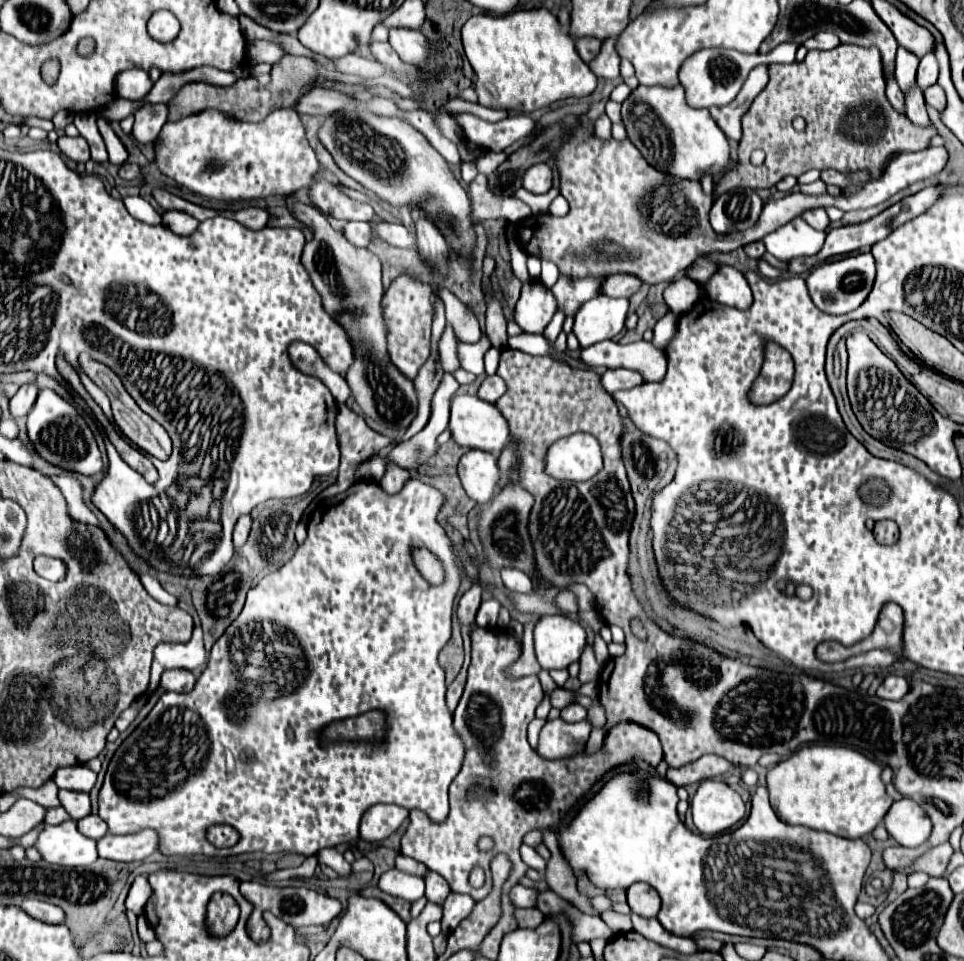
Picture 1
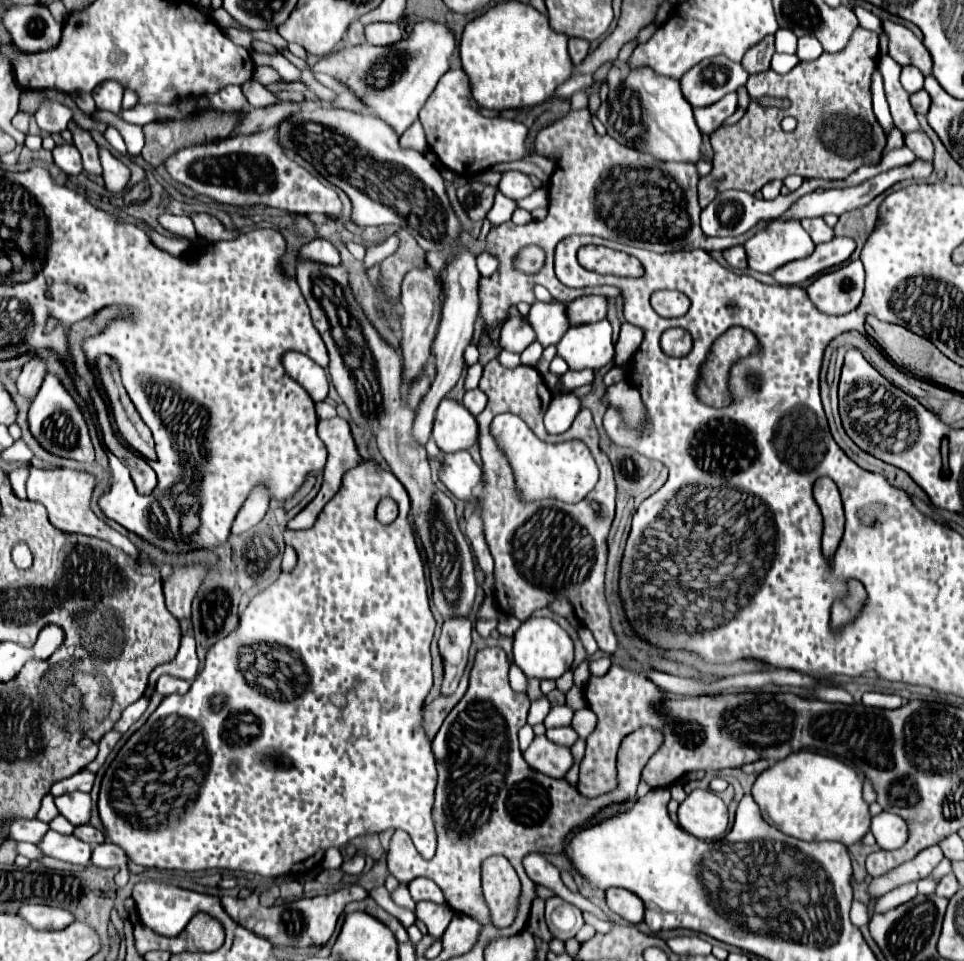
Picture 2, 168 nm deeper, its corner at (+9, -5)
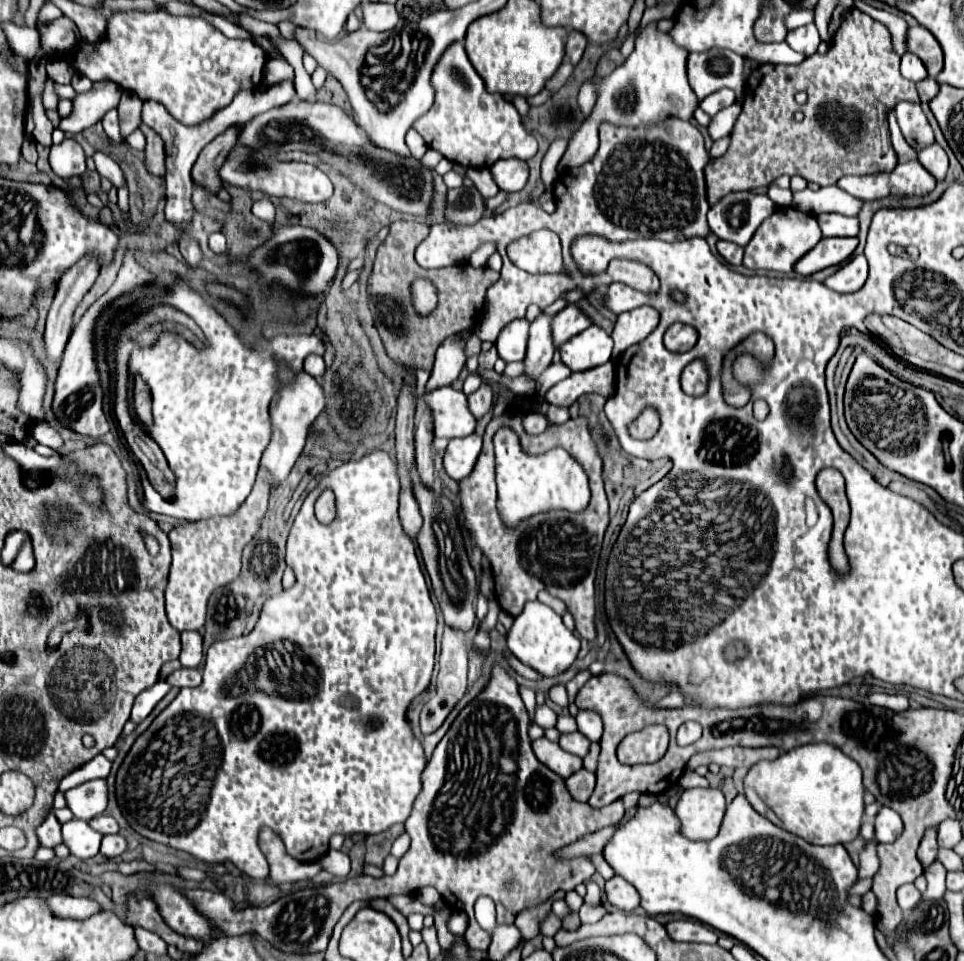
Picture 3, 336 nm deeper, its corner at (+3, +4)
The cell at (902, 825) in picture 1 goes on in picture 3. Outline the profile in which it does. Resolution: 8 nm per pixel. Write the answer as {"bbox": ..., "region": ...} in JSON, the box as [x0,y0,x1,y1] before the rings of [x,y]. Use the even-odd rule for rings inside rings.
{"bbox":[875,806,903,842],"region":[[[883,806],[875,818],[875,840],[877,842],[895,842],[901,832],[903,832],[903,822],[901,822],[899,814],[895,810]]]}

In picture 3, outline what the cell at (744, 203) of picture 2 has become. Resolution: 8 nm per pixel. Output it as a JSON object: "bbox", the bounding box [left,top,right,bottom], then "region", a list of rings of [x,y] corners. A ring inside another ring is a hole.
{"bbox":[707,192,777,246],"region":[[[739,192],[725,196],[711,206],[707,218],[709,228],[719,240],[729,240],[739,246],[747,246],[761,222],[777,210],[775,202],[765,194]]]}

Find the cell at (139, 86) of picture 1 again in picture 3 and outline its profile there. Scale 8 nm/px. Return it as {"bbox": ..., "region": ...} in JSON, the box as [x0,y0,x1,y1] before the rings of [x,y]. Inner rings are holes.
{"bbox":[59,80,121,134],"region":[[[99,80],[93,82],[93,88],[89,92],[77,94],[73,98],[73,110],[67,118],[61,118],[59,130],[65,134],[77,134],[85,128],[93,126],[101,120],[105,112],[111,108],[117,108],[121,98],[121,88],[111,80]]]}

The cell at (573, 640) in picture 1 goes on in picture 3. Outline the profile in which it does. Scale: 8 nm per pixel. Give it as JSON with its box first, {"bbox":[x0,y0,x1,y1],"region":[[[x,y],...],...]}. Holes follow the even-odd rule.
{"bbox":[507,602,579,678],"region":[[[529,602],[519,616],[515,616],[511,630],[507,632],[507,648],[527,666],[537,670],[543,678],[553,678],[565,672],[577,658],[579,638],[565,628],[559,614],[541,602]]]}

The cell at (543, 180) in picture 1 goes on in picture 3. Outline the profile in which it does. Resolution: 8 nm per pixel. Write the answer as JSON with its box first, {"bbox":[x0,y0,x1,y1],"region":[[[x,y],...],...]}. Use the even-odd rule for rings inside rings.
{"bbox":[489,158,529,192],"region":[[[517,158],[499,160],[489,170],[491,170],[493,180],[499,186],[499,190],[505,190],[505,192],[519,192],[519,190],[523,190],[525,182],[529,178],[527,162],[517,160]]]}

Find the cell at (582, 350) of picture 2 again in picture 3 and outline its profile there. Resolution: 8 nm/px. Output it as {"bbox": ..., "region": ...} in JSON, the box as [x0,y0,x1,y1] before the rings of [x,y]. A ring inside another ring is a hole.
{"bbox":[559,326,613,372],"region":[[[589,326],[559,348],[561,360],[571,368],[571,372],[583,372],[605,364],[611,358],[611,350],[613,340],[599,326]]]}

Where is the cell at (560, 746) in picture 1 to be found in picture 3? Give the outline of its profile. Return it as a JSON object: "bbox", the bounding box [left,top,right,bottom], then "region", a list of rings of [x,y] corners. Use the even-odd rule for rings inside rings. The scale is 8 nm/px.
{"bbox":[533,738,583,778],"region":[[[547,738],[533,740],[533,752],[541,764],[547,764],[549,770],[559,774],[561,778],[569,778],[573,772],[583,768],[583,760],[579,756],[567,754],[559,744]]]}

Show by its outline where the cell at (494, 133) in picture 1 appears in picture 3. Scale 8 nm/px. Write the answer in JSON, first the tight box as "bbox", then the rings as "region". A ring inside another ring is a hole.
{"bbox":[413,42,537,168],"region":[[[453,42],[431,74],[435,102],[427,114],[413,122],[429,148],[465,168],[491,168],[501,158],[529,160],[537,152],[537,140],[523,128],[515,106],[501,94],[489,94],[485,82],[471,66],[463,42]]]}

